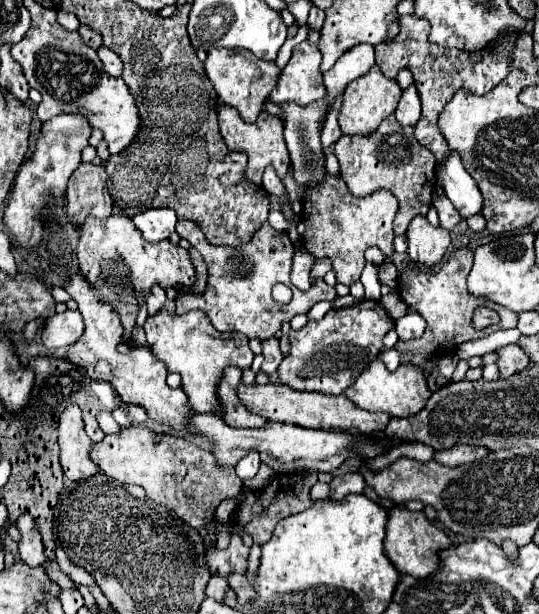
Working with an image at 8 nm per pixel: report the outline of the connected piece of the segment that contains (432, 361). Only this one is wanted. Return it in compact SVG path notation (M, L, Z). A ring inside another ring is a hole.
M458 248L448 256L448 260L440 266L440 270L430 270L426 266L410 264L398 278L400 298L408 304L408 308L414 308L426 320L426 330L416 340L398 341L394 348L400 352L400 364L414 364L416 368L420 368L424 372L424 378L426 378L428 388L432 392L436 392L438 388L442 388L450 382L448 378L444 378L438 372L440 356L454 352L458 344L464 344L468 340L484 338L496 330L516 328L518 314L510 312L507 308L502 308L500 304L489 300L478 300L478 298L470 296L470 292L466 290L466 276L468 276L470 268L472 268L472 250L470 248ZM478 306L486 306L496 310L500 321L495 325L482 328L482 330L474 328L472 316L474 316L474 310Z

